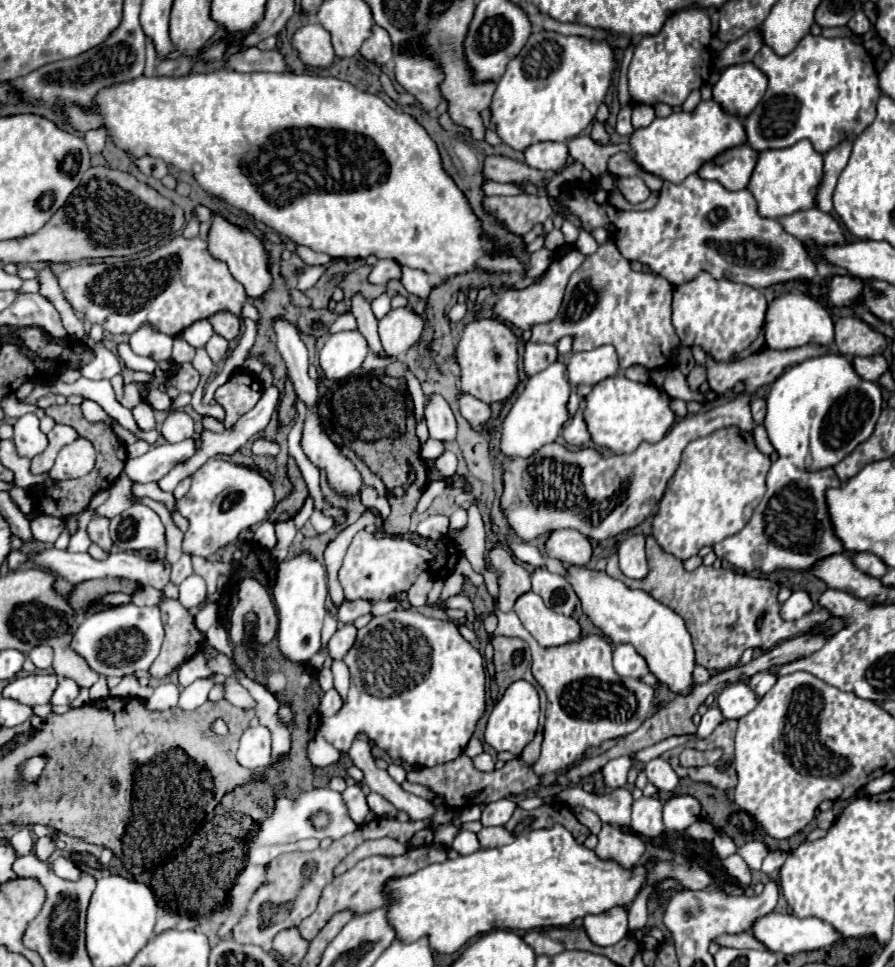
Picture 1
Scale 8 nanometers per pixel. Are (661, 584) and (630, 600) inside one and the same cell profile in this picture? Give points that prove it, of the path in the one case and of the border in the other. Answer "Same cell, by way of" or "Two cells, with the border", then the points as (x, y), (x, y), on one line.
Two cells, with the border (605, 571), (610, 577), (625, 583), (626, 587), (645, 591), (656, 601), (675, 611), (684, 619), (686, 629), (689, 632)

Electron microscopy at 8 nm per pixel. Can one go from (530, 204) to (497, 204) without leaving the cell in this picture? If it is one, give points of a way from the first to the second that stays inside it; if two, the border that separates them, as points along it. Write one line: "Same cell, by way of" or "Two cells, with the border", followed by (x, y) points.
Same cell, by way of (514, 211)

